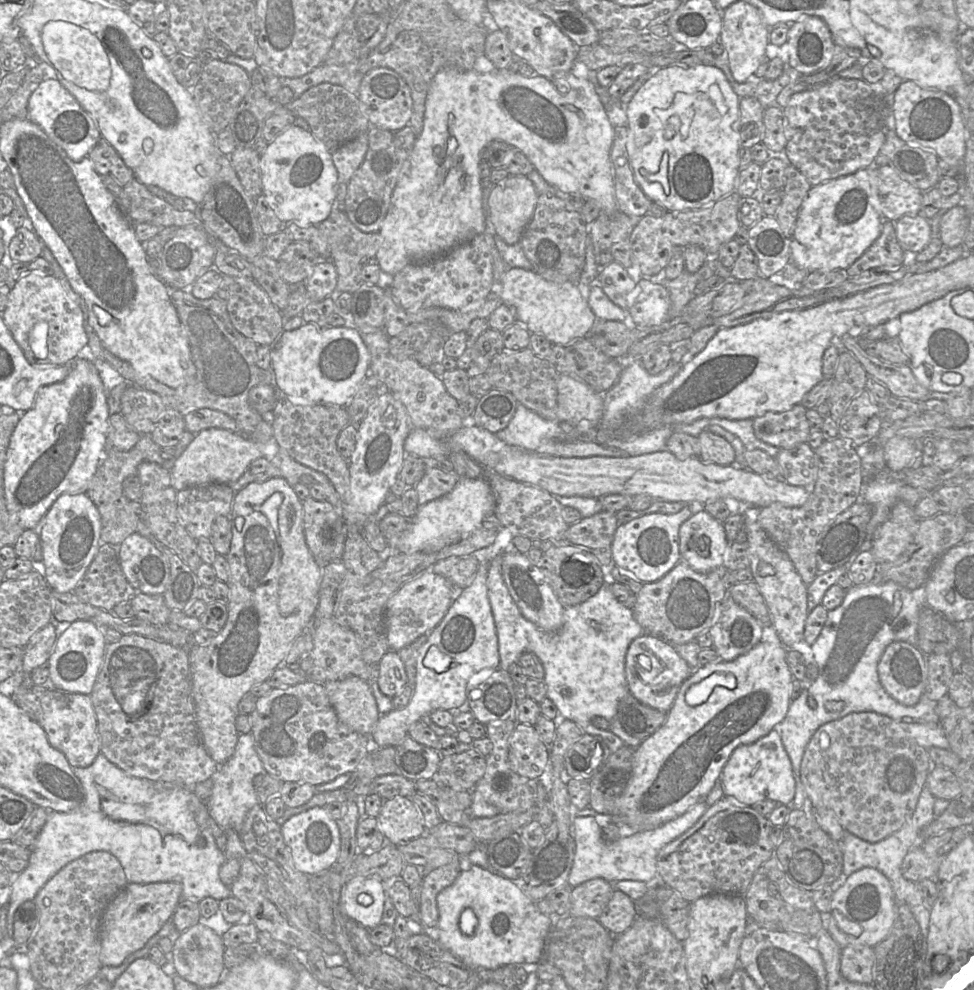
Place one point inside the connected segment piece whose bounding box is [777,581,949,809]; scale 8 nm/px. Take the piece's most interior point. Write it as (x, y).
(847, 652)

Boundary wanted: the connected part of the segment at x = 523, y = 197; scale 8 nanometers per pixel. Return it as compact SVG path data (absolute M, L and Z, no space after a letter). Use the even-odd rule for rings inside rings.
M508 176L495 184L488 199L490 219L497 235L507 244L520 242L532 219L538 192L527 176Z

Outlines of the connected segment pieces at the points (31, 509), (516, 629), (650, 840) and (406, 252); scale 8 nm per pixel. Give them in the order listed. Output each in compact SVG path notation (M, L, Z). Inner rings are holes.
M77 357L72 363L70 363L70 371L65 379L61 382L41 387L36 394L33 406L24 412L19 419L19 422L11 436L6 454L6 463L4 466L4 492L8 507L17 514L19 523L23 529L35 529L60 495L87 493L97 469L102 462L102 449L105 445L106 439L108 437L111 438L111 428L109 424L110 414L108 411L107 396L108 390L105 388L94 362Z
M501 555L492 560L486 578L498 637L499 668L507 670L512 663L518 663L522 653L534 653L545 671L543 681L547 687L547 697L565 719L575 722L584 733L593 735L593 728L597 727L592 720L602 716L609 721L612 733L626 745L636 748L642 740L623 729L617 717L617 706L619 700L629 692L625 676L628 647L635 638L646 632L634 619L632 609L623 606L615 598L612 582L609 578L588 600L565 607L562 627L556 632L548 632L527 620L514 602L504 582Z
M700 801L683 814L658 827L625 835L611 842L606 841L603 836L603 822L607 821L607 817L614 816L599 814L590 805L585 809L575 810L576 850L568 876L568 884L575 887L594 878L604 879L611 883L620 880L636 880L649 883L649 885L652 882L655 882L656 885L660 884L657 873L658 852L664 845L694 826L705 813L707 807L705 801Z
M443 68L433 77L425 102L425 113L423 128L417 136L411 152L404 161L399 174L397 184L393 190L389 210L382 222L379 230L380 246L377 250L377 264L383 272L383 275L394 276L409 264L432 263L447 254L457 246L471 240L477 235L485 233L486 225L482 208L482 188L479 164L481 162L480 153L482 149L493 140L501 140L519 149L532 163L534 169L550 185L559 189L561 192L581 196L585 200L593 200L600 207L602 212L615 213L618 210L618 204L615 194L615 184L612 174L611 149L614 140L614 127L611 125L606 110L602 105L593 83L585 78L577 78L572 72L557 72L550 78L535 75L525 78L519 74L511 72L501 72L494 70L488 73L480 73L475 70L458 70L454 68ZM553 81L560 81L563 86L568 88L565 94L558 93ZM573 105L577 108L573 112L567 108Z

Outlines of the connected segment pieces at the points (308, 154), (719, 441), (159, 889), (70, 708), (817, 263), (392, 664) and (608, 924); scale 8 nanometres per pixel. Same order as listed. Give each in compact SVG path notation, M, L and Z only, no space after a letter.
M295 124L288 127L260 155L260 170L262 194L280 220L305 228L328 218L336 201L338 172L331 152L310 131Z
M703 430L698 436L698 458L707 463L727 466L735 465L735 451L722 436Z
M176 881L159 883L128 883L107 905L100 926L100 961L104 966L119 966L132 953L144 947L164 924L170 921L182 899L182 885Z
M54 689L48 690L39 701L42 714L38 723L45 731L50 745L65 755L72 768L90 766L100 754L96 714L90 695Z
M868 167L812 186L802 202L794 233L790 239L791 260L798 268L811 272L848 269L879 237L883 218L878 213L877 173Z
M390 649L378 662L377 683L380 691L390 698L399 694L406 685L404 664L397 651Z
M615 889L598 920L612 935L618 936L629 929L637 917L636 902Z

